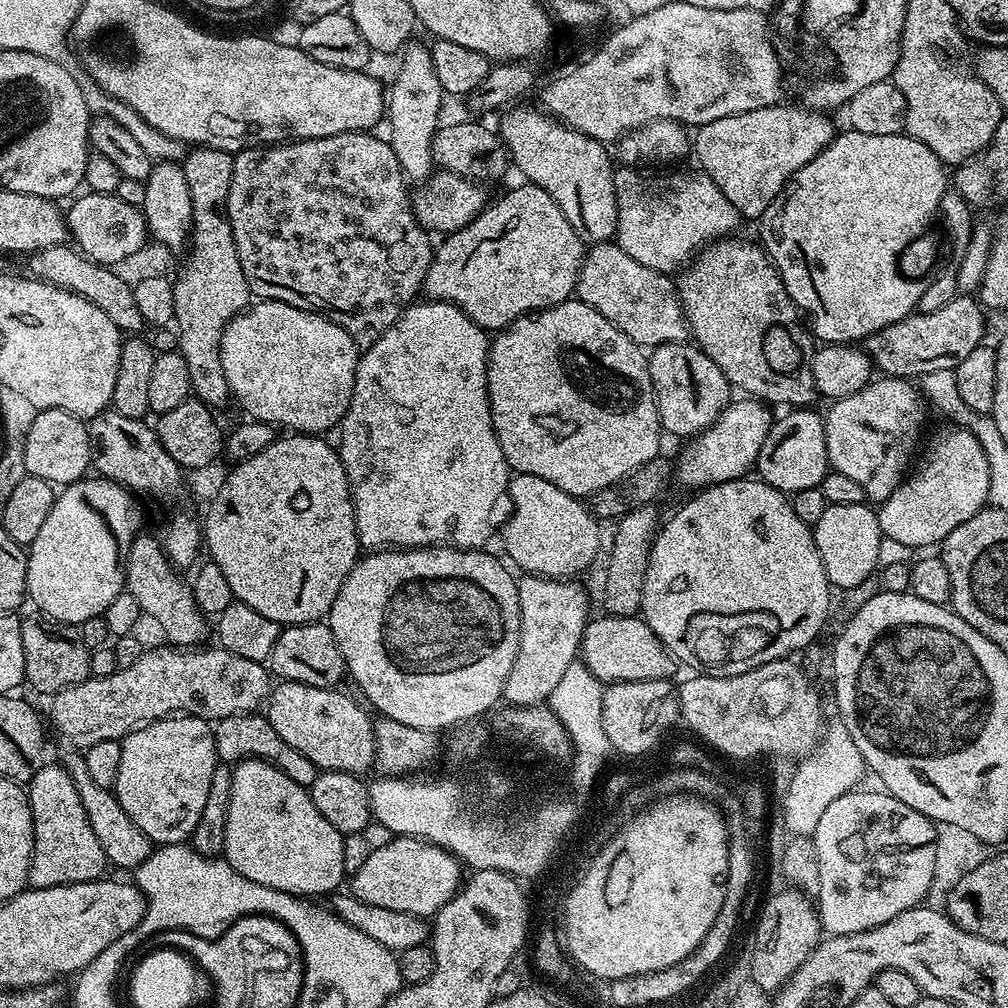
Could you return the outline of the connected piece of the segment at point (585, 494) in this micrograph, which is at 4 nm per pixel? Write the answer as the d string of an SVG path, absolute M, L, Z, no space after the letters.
M570 299L553 308L543 308L540 312L530 312L513 320L500 336L491 341L488 349L488 401L494 422L494 434L498 438L498 446L502 446L502 454L506 454L509 469L516 474L530 474L534 478L546 478L558 490L566 490L566 494L577 498L591 498L595 492L606 490L606 486L614 486L622 478L626 478L634 470L638 470L646 462L650 462L661 451L660 436L662 429L658 418L658 406L654 386L650 382L648 357L641 345L635 344L626 333L618 330L598 310L586 306L578 299Z

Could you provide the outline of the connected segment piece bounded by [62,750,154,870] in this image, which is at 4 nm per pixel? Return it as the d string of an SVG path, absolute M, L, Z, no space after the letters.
M69 751L69 756L62 760L62 767L66 771L74 786L78 790L78 798L82 802L82 810L86 810L86 818L90 821L90 830L94 830L94 838L98 838L98 846L102 846L102 854L109 865L116 868L128 868L135 870L139 864L146 862L146 858L152 853L152 840L130 822L130 814L122 810L115 791L111 788L98 786L94 778L86 771L86 762L79 751Z

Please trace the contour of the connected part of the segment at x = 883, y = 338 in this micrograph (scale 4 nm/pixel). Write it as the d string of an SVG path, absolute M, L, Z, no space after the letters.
M957 294L942 306L942 310L933 310L930 314L915 311L911 316L870 334L862 347L884 376L921 378L934 370L955 369L962 358L970 355L970 350L985 343L984 315L986 312L979 299Z

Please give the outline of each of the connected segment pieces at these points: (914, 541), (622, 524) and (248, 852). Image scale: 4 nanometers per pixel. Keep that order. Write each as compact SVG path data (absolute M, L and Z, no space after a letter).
M945 426L928 444L920 465L913 467L880 505L876 514L881 537L889 536L913 550L939 545L966 518L989 503L990 467L977 438L968 428Z
M652 504L630 510L626 515L615 521L616 533L612 536L612 549L608 552L608 565L604 568L604 608L603 611L609 616L635 616L641 611L642 590L646 578L646 566L650 558L652 541L656 539L658 525L662 516L655 512Z
M254 759L241 760L232 768L222 856L242 878L292 896L327 897L346 880L342 866L344 838L319 813L309 789L298 786L281 768Z

